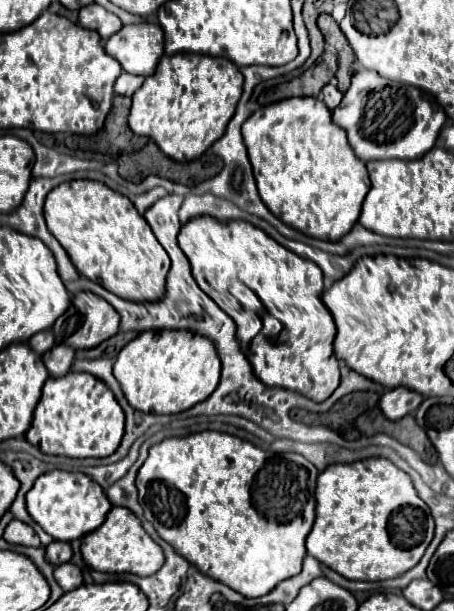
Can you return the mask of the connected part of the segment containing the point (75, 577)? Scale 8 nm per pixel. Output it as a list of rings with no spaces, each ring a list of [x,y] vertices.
[[[70,562],[54,568],[54,578],[62,586],[64,592],[74,590],[74,588],[78,588],[82,584],[82,572],[80,572],[80,568],[74,566],[74,564],[70,564]]]

